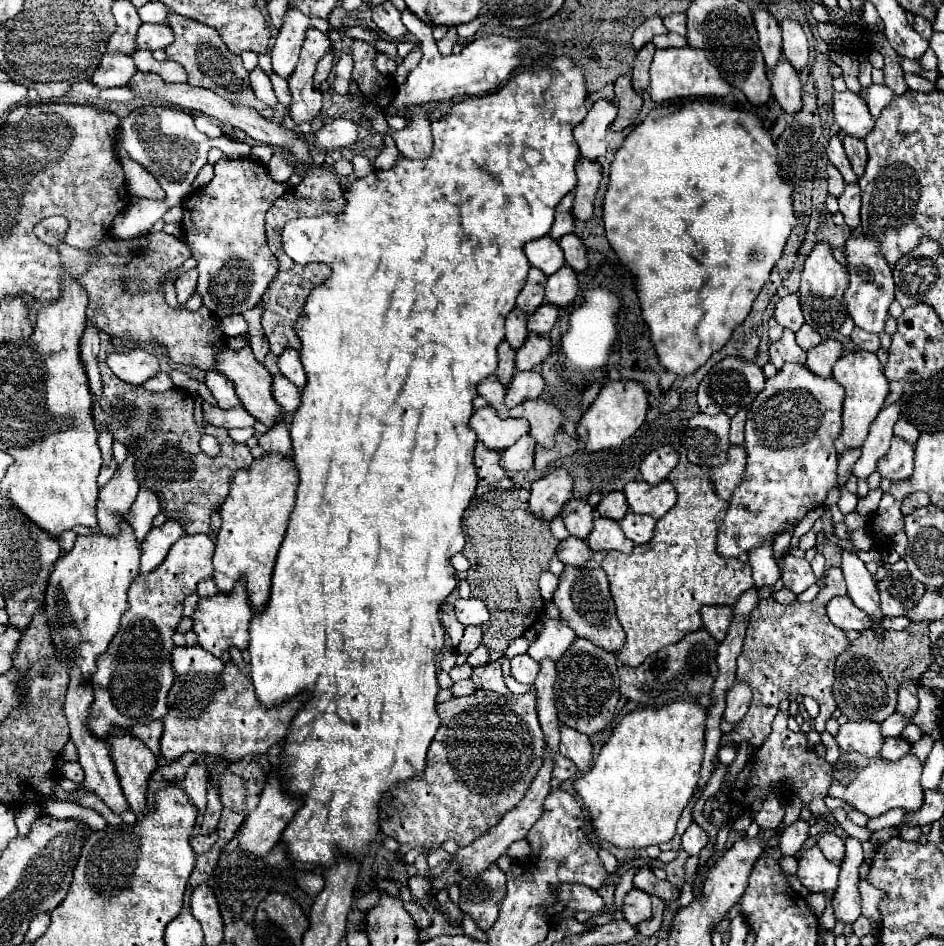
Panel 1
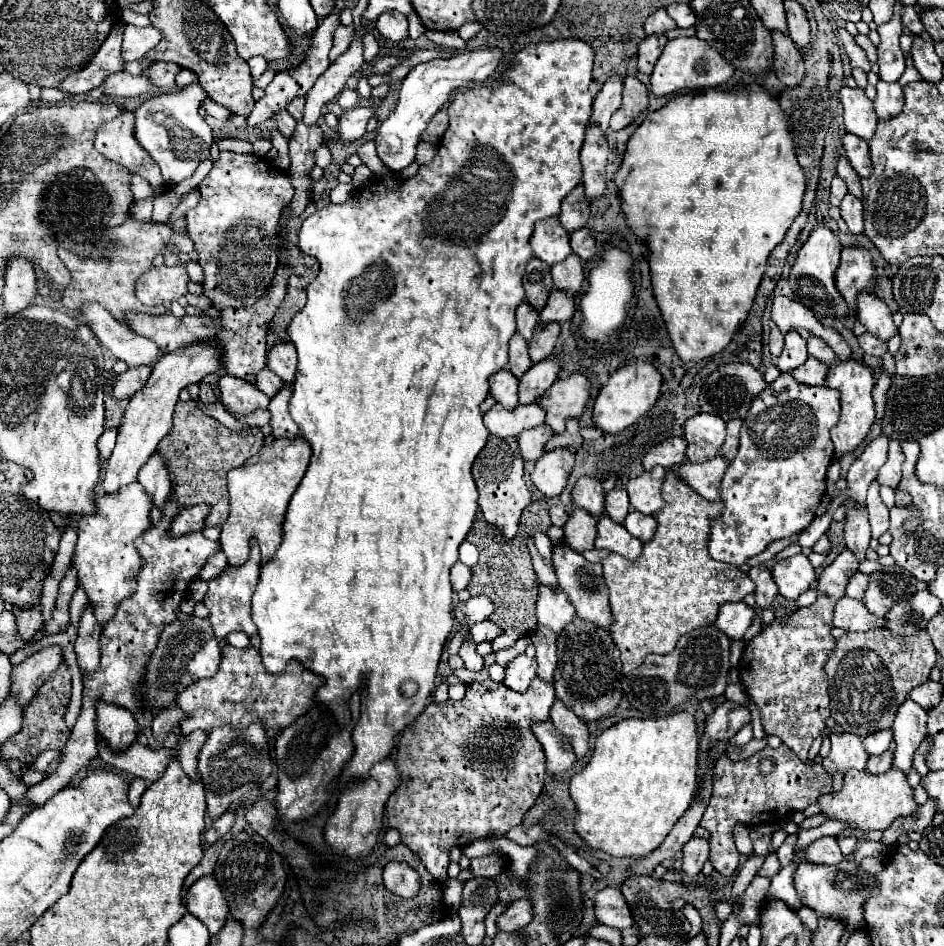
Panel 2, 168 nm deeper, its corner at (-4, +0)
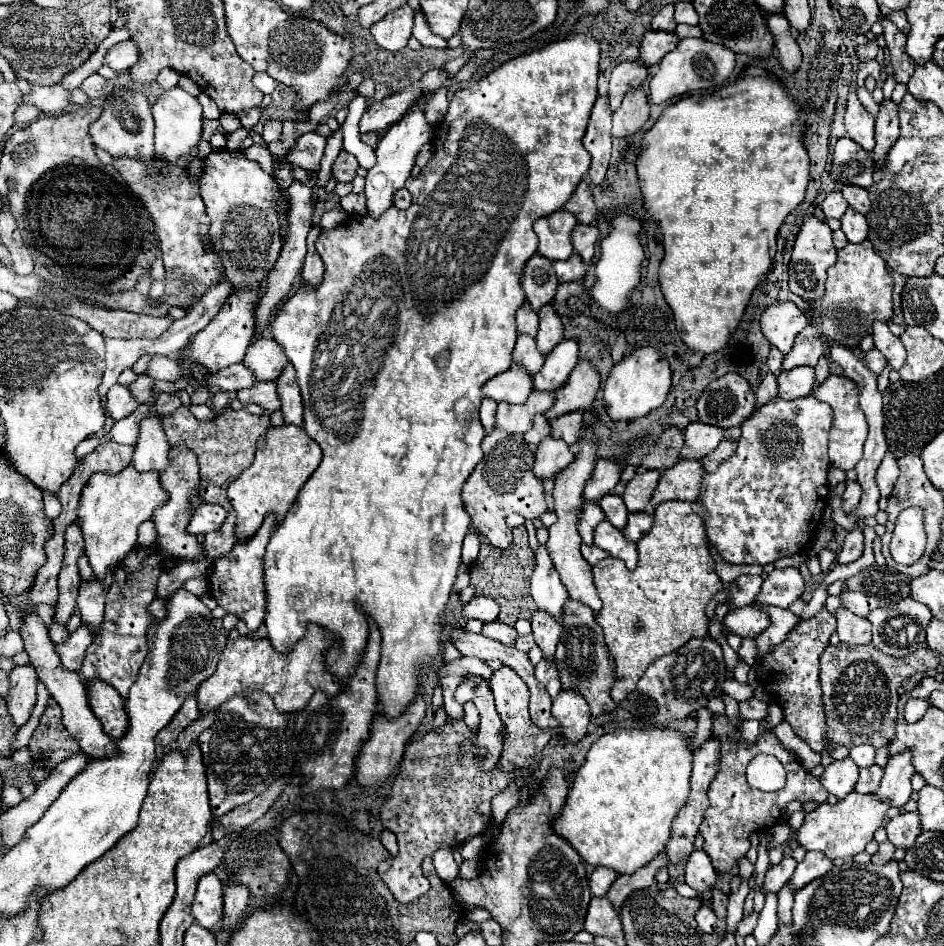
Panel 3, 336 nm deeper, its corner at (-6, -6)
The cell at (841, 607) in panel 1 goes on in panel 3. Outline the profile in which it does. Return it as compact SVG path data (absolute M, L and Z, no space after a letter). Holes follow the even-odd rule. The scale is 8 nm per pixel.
M839 607L835 617L837 617L837 635L841 643L867 645L871 641L871 623L865 617L853 615L845 607Z

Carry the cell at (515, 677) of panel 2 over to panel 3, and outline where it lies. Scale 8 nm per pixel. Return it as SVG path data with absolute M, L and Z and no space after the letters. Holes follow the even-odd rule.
M501 667L499 671L493 673L493 677L489 679L489 687L493 691L495 697L495 705L497 705L497 713L501 715L505 727L507 727L507 739L503 743L503 751L501 751L501 771L513 771L515 767L531 767L533 765L533 757L537 753L543 751L543 747L549 743L551 737L555 737L553 731L541 731L539 727L535 727L529 719L529 711L527 711L527 701L529 701L529 689L525 687L525 683L521 683L521 677L515 671L509 671L509 667Z

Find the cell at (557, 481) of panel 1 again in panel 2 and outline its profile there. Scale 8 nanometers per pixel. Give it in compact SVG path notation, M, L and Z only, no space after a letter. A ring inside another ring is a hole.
M555 449L543 453L537 459L535 469L531 473L531 481L543 495L555 497L561 495L561 491L565 489L571 469L573 469L573 453L569 453L567 449Z

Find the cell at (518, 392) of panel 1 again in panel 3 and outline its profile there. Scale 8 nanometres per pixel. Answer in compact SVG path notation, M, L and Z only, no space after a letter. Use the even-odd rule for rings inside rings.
M563 339L547 357L537 375L533 375L533 391L557 391L573 367L579 363L579 347L575 339Z

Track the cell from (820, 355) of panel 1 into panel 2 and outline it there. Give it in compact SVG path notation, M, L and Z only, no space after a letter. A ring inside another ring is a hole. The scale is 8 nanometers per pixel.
M809 357L803 365L795 367L791 371L791 375L795 377L797 383L803 385L823 385L825 377L827 377L827 365L819 365L819 361L815 361L813 357Z

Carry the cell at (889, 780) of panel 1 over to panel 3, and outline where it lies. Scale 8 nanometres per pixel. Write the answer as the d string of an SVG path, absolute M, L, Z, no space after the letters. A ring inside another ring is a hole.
M851 791L843 801L835 805L821 803L815 811L807 813L803 827L795 831L795 837L807 851L823 851L825 855L829 855L829 859L853 857L865 851L867 843L873 841L873 833L885 825L889 807L889 801L881 801L873 793L861 795L857 791Z

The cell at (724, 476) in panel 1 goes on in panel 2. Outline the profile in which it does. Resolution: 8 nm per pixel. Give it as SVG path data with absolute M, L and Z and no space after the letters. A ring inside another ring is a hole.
M713 457L705 463L691 463L685 461L677 465L673 471L683 483L687 483L695 493L699 493L705 499L719 499L719 477L723 477L729 461L723 461L723 457Z

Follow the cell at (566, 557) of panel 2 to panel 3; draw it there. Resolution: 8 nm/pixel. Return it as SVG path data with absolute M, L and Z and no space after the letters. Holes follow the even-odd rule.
M589 431L581 433L581 439L577 443L577 453L575 453L575 461L565 467L557 477L555 477L555 489L553 489L553 499L555 499L555 513L557 513L557 523L549 527L549 541L545 543L553 565L557 569L557 573L561 575L561 581L565 585L565 589L569 591L573 601L579 601L587 607L591 607L595 613L601 609L601 599L597 595L595 583L593 583L593 569L589 563L585 563L579 547L581 547L581 535L577 531L577 521L579 521L579 513L581 513L581 493L585 487L585 481L591 477L593 467L595 467L595 443L591 439L593 435Z

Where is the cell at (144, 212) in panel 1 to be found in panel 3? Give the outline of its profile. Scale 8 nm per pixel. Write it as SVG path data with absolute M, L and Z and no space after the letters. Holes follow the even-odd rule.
M173 87L165 91L157 103L153 105L153 119L155 119L155 157L167 163L177 163L181 157L189 155L201 141L203 133L203 117L201 117L201 103L197 97L185 93L181 87Z

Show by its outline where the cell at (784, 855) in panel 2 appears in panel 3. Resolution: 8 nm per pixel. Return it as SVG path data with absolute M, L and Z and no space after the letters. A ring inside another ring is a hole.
M785 855L779 865L769 867L769 871L765 875L765 883L763 883L765 893L777 893L789 881L795 867L797 867L797 861L791 855Z

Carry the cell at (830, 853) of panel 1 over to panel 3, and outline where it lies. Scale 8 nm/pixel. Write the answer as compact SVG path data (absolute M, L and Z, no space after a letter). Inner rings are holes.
M809 851L805 855L805 859L797 865L797 869L795 869L793 877L789 879L789 883L797 891L797 889L805 887L807 883L811 883L813 879L823 877L831 869L833 869L833 861L829 861L827 855L821 855L821 851Z

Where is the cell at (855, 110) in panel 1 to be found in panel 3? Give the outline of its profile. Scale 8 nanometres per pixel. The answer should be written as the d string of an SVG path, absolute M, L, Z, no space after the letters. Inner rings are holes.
M851 91L847 97L845 127L847 127L847 135L855 143L859 143L865 151L873 151L873 147L875 147L875 137L873 137L875 117L859 103L855 91Z

